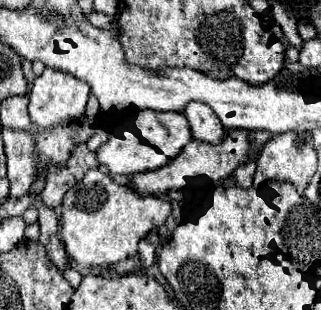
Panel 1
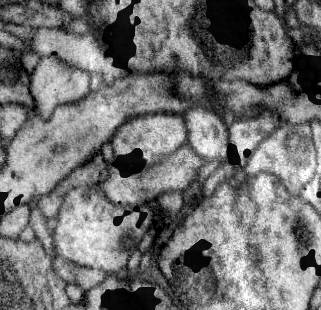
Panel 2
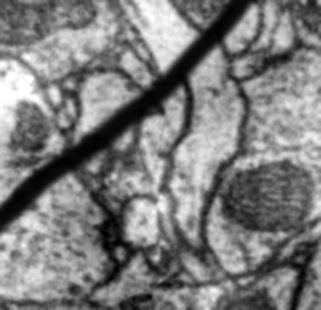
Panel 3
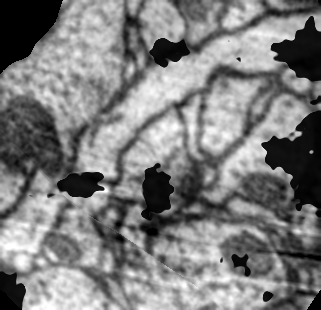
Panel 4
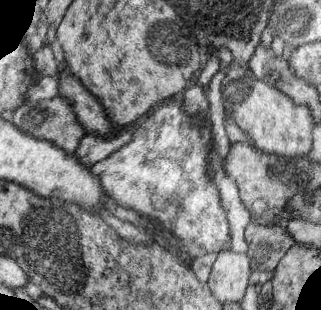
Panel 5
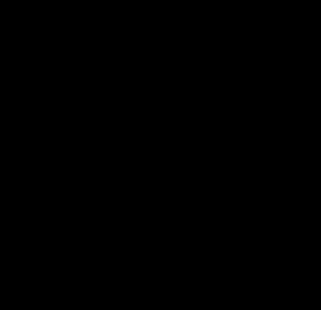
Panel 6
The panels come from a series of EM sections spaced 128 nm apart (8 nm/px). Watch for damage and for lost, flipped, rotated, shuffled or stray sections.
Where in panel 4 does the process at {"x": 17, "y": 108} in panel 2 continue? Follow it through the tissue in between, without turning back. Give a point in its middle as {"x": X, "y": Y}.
{"x": 244, "y": 11}

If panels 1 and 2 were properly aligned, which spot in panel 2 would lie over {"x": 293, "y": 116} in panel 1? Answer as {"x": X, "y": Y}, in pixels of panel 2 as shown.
{"x": 287, "y": 121}

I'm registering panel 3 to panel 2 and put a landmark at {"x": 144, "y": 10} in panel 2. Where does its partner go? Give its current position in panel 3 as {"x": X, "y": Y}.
{"x": 295, "y": 121}

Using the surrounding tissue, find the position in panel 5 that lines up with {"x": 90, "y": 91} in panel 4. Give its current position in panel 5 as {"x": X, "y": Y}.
{"x": 148, "y": 268}

